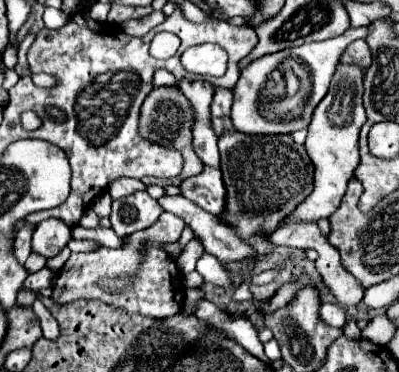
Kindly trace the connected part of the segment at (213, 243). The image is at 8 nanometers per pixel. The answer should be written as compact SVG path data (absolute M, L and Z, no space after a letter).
M162 197L158 203L164 211L182 217L184 223L204 243L204 249L214 255L222 265L244 261L256 255L254 249L246 245L246 241L240 241L232 225L226 225L226 221L218 221L216 215L206 213L202 207L186 201L186 197Z

